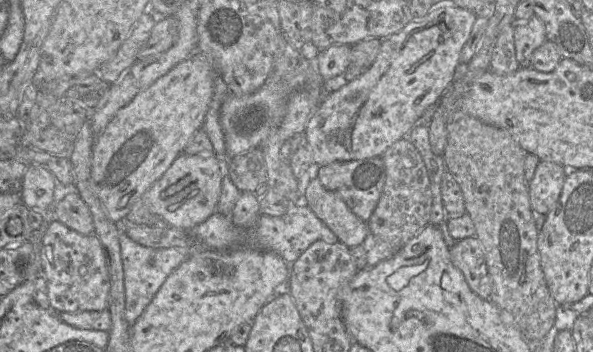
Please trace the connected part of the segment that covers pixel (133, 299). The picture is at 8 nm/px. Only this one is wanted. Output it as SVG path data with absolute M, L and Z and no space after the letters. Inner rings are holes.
M120 224L120 248L124 271L125 317L132 326L151 302L167 277L190 255L191 250L179 247L151 248L130 239Z

